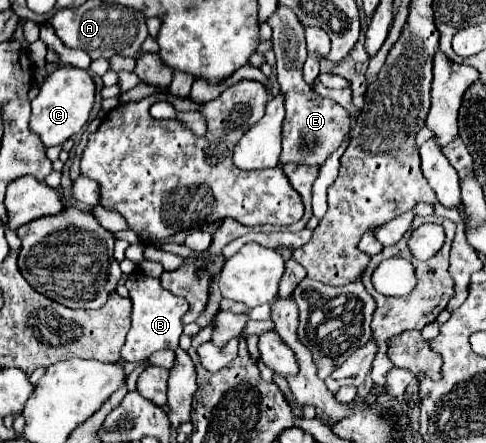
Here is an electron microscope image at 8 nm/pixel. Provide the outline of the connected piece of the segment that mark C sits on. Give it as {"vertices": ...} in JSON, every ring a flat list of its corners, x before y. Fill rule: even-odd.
{"vertices":[[75,67,57,69,45,79,45,83,39,89,39,95,31,101,33,107,33,115,29,121,31,131,39,135,45,147,63,145,67,139,83,131,93,107,93,97,95,97,95,83,87,71]]}

